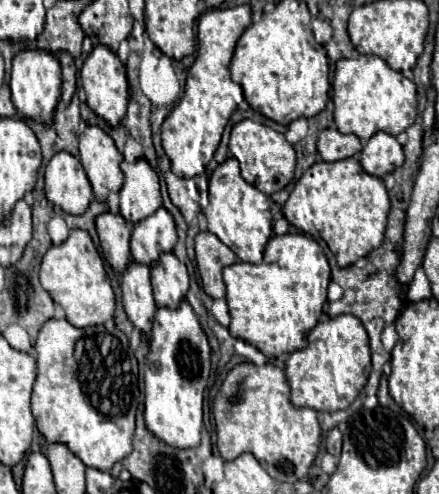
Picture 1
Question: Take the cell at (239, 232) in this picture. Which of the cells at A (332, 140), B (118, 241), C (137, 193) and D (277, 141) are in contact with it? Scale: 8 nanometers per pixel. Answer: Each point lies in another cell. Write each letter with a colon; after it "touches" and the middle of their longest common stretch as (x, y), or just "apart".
A: apart
B: apart
C: apart
D: touches (245, 179)

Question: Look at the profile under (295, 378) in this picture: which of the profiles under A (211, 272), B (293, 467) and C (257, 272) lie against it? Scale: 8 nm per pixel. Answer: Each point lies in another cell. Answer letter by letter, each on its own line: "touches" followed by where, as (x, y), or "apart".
A: apart
B: touches (290, 395)
C: touches (306, 338)

